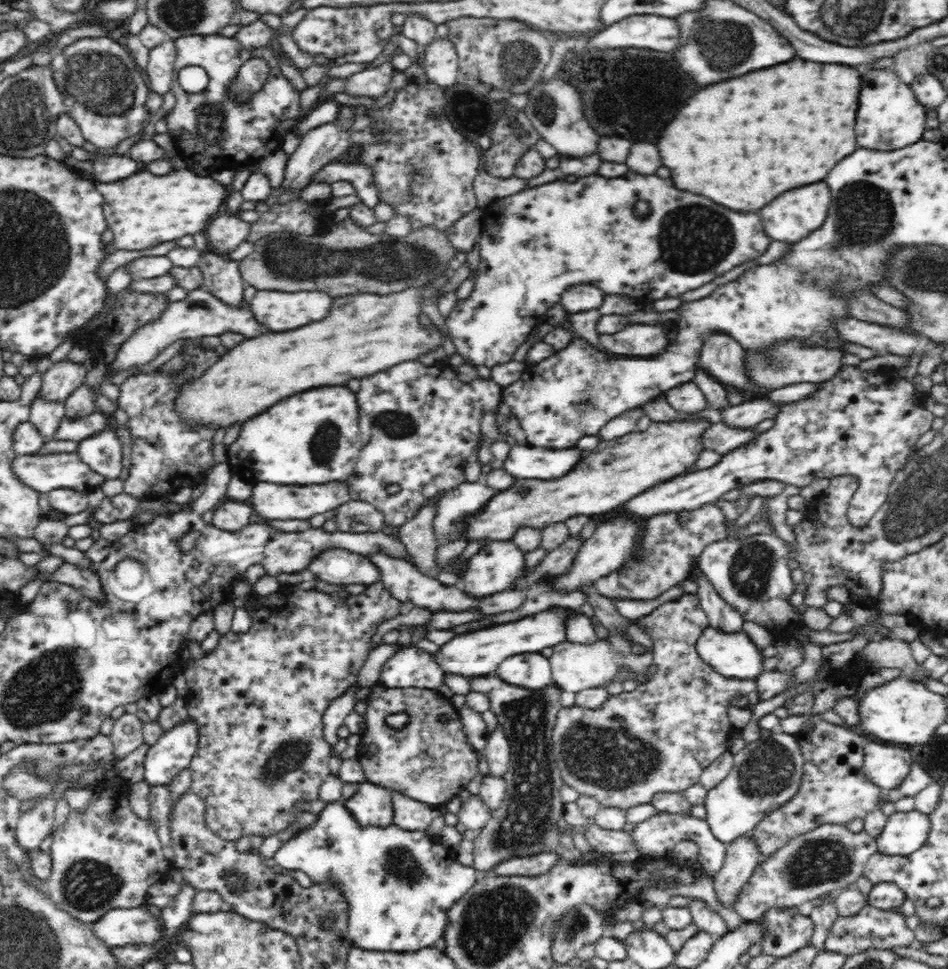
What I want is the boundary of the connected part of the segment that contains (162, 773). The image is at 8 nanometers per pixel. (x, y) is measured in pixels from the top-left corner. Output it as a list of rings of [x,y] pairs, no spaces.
[[[191,719],[162,733],[146,753],[143,780],[151,787],[172,782],[181,770],[189,768],[197,743],[197,724]]]

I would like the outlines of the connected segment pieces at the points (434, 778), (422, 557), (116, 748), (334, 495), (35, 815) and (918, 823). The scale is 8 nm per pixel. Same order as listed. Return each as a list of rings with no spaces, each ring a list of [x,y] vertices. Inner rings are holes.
[[[380,682],[373,688],[372,692],[366,699],[367,709],[365,710],[365,716],[363,720],[365,721],[365,729],[361,731],[361,741],[359,743],[359,751],[357,753],[356,758],[359,760],[359,763],[362,765],[364,774],[366,775],[366,780],[371,783],[376,783],[376,785],[380,785],[386,787],[390,791],[398,791],[403,795],[406,795],[418,802],[423,802],[425,805],[432,805],[436,807],[440,807],[444,805],[448,800],[456,797],[460,790],[464,789],[467,784],[473,778],[480,776],[479,772],[479,760],[477,757],[477,751],[468,741],[468,737],[466,737],[466,733],[462,730],[462,721],[460,721],[460,715],[458,715],[458,709],[455,708],[453,702],[450,699],[443,697],[437,690],[427,690],[427,689],[416,689],[416,688],[387,688],[384,687]],[[400,712],[404,712],[409,716],[410,722],[403,727],[402,729],[396,729],[390,727],[386,723],[386,718],[390,716],[390,714],[400,714]],[[444,715],[446,717],[446,721],[440,721],[439,717]]]
[[[432,499],[410,519],[399,526],[398,537],[406,547],[412,563],[422,575],[430,576],[437,569],[438,539],[434,531],[434,516],[439,499]]]
[[[124,713],[113,722],[110,738],[114,758],[123,759],[144,743],[143,722],[136,713]]]
[[[258,482],[252,487],[249,504],[254,512],[262,518],[270,520],[306,520],[314,515],[326,514],[328,510],[336,510],[344,502],[352,498],[347,482],[330,482],[327,485],[279,485],[272,482]]]
[[[46,798],[20,815],[16,825],[16,841],[26,851],[39,848],[39,844],[49,836],[54,823],[56,798]]]
[[[916,809],[895,811],[876,837],[877,852],[891,856],[908,856],[918,850],[928,839],[930,819]]]

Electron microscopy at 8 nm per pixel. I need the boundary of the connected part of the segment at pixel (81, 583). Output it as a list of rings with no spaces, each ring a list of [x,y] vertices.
[[[64,563],[52,572],[46,581],[55,581],[64,585],[74,586],[80,590],[81,594],[91,596],[92,600],[101,600],[104,591],[102,591],[102,580],[98,578],[95,572],[90,569],[84,569],[76,564]]]

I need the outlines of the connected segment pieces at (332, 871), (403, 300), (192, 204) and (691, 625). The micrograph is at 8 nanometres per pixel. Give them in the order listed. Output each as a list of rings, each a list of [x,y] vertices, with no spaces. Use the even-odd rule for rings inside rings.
[[[343,802],[327,803],[323,810],[317,814],[317,818],[306,828],[302,828],[292,839],[284,843],[272,858],[272,862],[276,863],[279,868],[285,870],[302,870],[312,880],[318,883],[320,880],[328,879],[334,876],[334,879],[341,887],[343,894],[348,899],[348,937],[353,944],[364,950],[380,950],[380,952],[414,952],[422,948],[432,947],[436,940],[440,940],[444,936],[448,924],[448,912],[451,906],[458,902],[476,884],[479,874],[476,869],[470,866],[462,865],[456,859],[456,852],[453,849],[439,843],[437,836],[430,836],[424,831],[408,831],[399,828],[394,823],[385,827],[379,826],[360,826],[354,820],[352,814],[345,808]]]
[[[406,288],[386,296],[356,292],[334,297],[324,320],[305,323],[304,326],[287,331],[268,331],[254,338],[245,338],[233,346],[220,361],[207,368],[200,378],[182,386],[176,396],[176,408],[190,422],[212,424],[216,430],[219,427],[227,429],[236,422],[248,420],[252,414],[260,414],[260,410],[268,410],[268,406],[280,402],[280,398],[288,398],[288,394],[298,394],[310,386],[338,386],[350,378],[372,376],[401,362],[417,361],[418,356],[436,351],[444,342],[444,336],[436,326],[422,326],[420,314],[424,306],[426,304],[416,304],[416,288]]]
[[[187,168],[166,176],[138,172],[120,182],[99,183],[98,187],[104,200],[102,211],[107,229],[113,234],[111,246],[122,250],[144,250],[182,239],[186,234],[204,233],[209,220],[223,208],[226,196],[224,185]]]
[[[684,593],[684,596],[680,596],[674,602],[664,602],[664,604],[660,605],[651,614],[648,614],[646,617],[641,617],[639,624],[641,624],[643,630],[649,632],[652,636],[652,643],[654,643],[652,660],[656,666],[656,672],[651,676],[651,679],[648,681],[642,680],[641,684],[633,692],[623,691],[621,694],[611,695],[608,701],[604,702],[600,707],[590,708],[575,705],[562,707],[558,711],[553,729],[551,730],[553,754],[555,755],[555,762],[560,767],[563,782],[576,789],[581,795],[588,795],[595,798],[602,807],[616,807],[625,811],[632,806],[651,803],[651,798],[660,791],[684,794],[689,786],[698,783],[702,771],[709,764],[712,764],[712,761],[715,761],[721,754],[728,751],[727,739],[734,729],[734,726],[732,726],[728,718],[728,709],[732,706],[730,700],[733,700],[734,696],[748,695],[751,692],[757,691],[756,680],[726,678],[724,675],[718,674],[708,663],[705,663],[703,658],[700,658],[699,651],[696,650],[696,642],[700,639],[704,630],[710,627],[710,624],[697,595]]]

